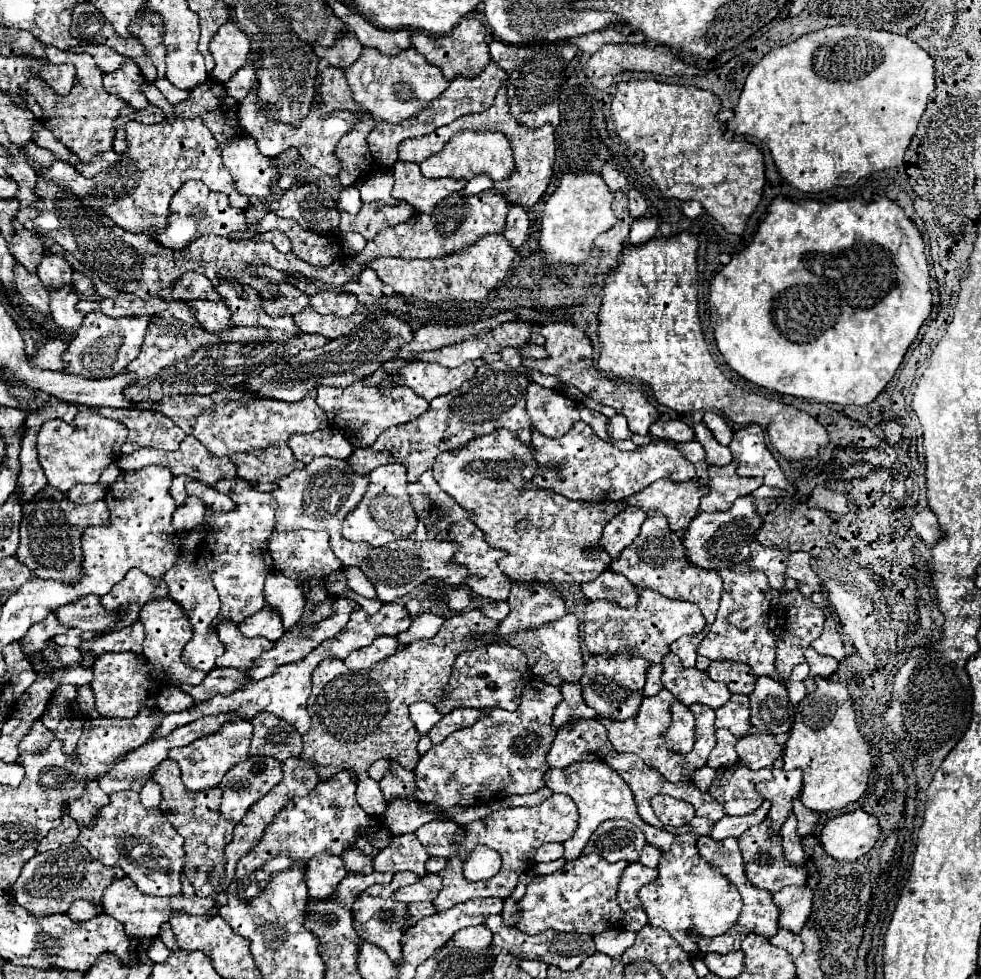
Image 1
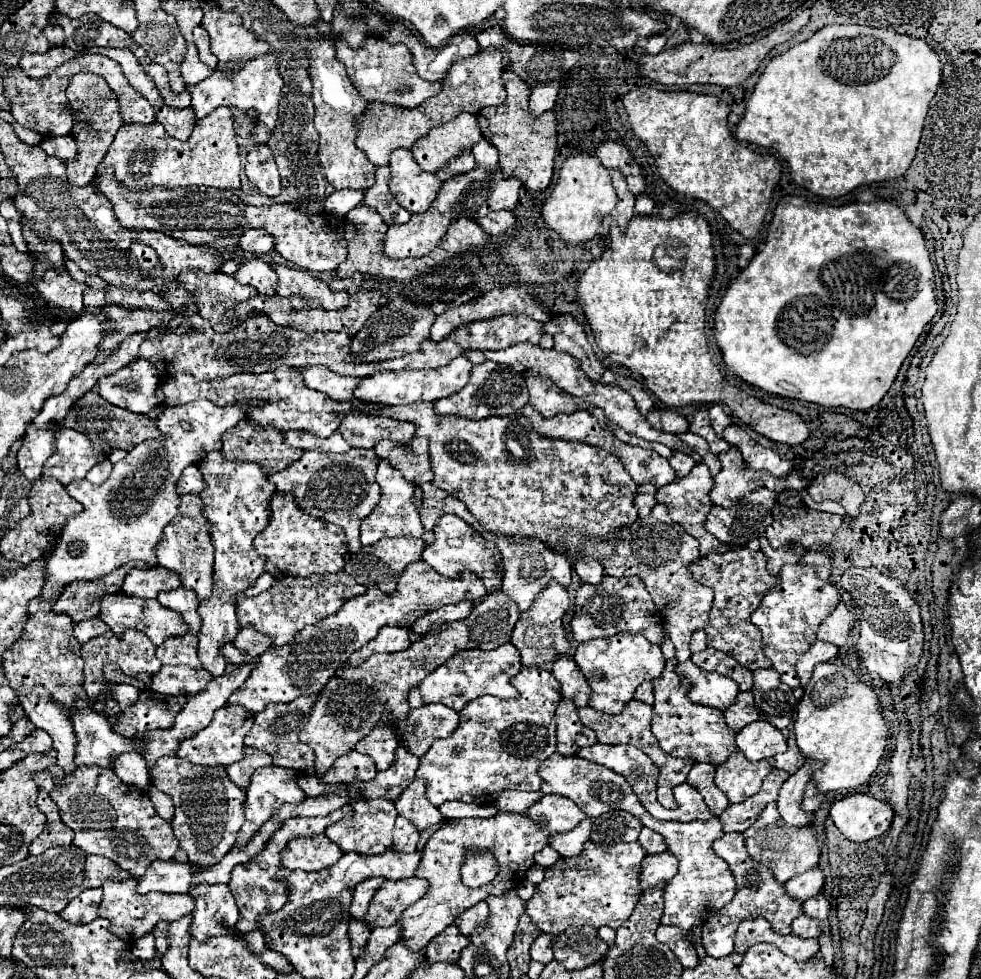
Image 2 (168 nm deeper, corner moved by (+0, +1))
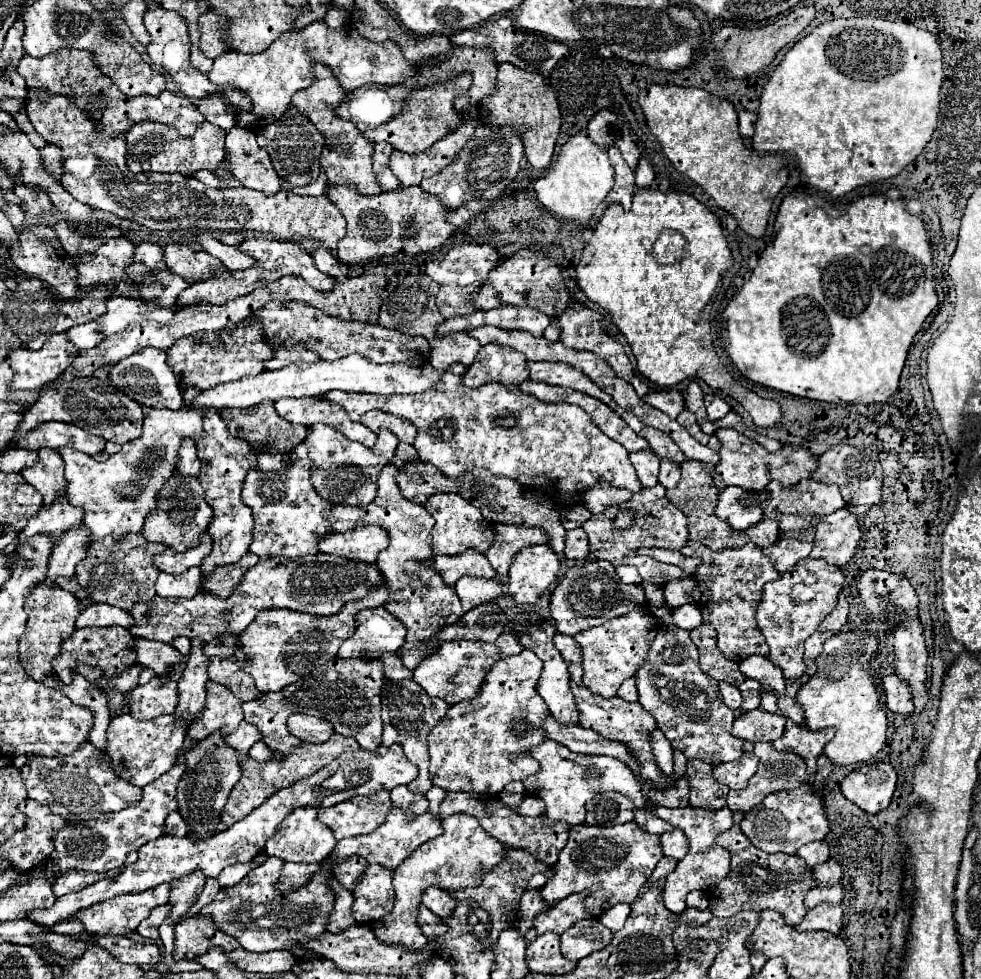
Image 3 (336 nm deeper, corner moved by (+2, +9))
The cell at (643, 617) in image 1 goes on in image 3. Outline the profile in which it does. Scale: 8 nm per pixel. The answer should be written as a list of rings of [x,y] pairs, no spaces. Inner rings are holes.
[[[599,559],[589,563],[579,563],[567,569],[563,579],[551,591],[551,601],[549,601],[549,611],[551,617],[557,621],[557,631],[571,637],[589,627],[603,625],[605,621],[625,615],[633,609],[649,611],[643,585],[621,583],[619,575],[615,573],[615,567],[609,561],[599,561]]]

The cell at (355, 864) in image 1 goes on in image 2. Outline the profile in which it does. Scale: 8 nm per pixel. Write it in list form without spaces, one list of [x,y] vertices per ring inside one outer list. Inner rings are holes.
[[[387,799],[355,801],[355,803],[351,803],[351,807],[355,809],[355,815],[341,819],[339,823],[331,825],[325,831],[325,835],[333,843],[337,843],[339,849],[345,851],[345,853],[353,851],[353,853],[359,853],[359,855],[365,855],[365,857],[375,857],[379,853],[385,853],[391,847],[393,825],[395,825],[395,819],[397,819],[397,811],[395,811],[393,801],[387,801]]]

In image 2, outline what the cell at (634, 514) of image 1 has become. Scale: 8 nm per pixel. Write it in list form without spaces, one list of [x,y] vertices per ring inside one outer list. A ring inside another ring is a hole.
[[[643,485],[639,489],[639,495],[635,497],[635,509],[637,509],[639,517],[647,517],[647,513],[651,513],[653,505],[655,505],[655,487]]]

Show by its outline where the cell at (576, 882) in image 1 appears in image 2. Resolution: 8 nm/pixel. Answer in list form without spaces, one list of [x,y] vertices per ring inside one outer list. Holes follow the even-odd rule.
[[[591,841],[579,857],[559,859],[545,871],[545,879],[535,887],[535,895],[525,903],[527,915],[541,933],[563,933],[567,927],[591,925],[595,929],[607,925],[619,929],[631,917],[639,895],[639,865],[647,853],[639,843],[617,843],[599,847]]]

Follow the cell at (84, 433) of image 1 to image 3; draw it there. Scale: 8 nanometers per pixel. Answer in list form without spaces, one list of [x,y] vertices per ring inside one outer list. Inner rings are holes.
[[[45,421],[45,425],[31,429],[29,433],[25,433],[25,437],[21,437],[21,441],[15,441],[15,447],[21,447],[21,449],[71,447],[75,451],[95,455],[105,449],[105,441],[101,437],[95,437],[95,435],[87,433],[85,429],[79,429],[69,423]]]

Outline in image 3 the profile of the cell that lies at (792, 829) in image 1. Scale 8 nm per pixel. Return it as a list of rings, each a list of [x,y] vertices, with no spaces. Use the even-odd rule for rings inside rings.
[[[787,719],[783,735],[777,741],[773,741],[773,745],[777,749],[793,751],[793,753],[801,755],[809,767],[809,773],[815,773],[817,755],[823,751],[823,747],[827,745],[827,741],[831,737],[833,737],[833,729],[811,731],[805,725],[797,725],[791,719]]]

